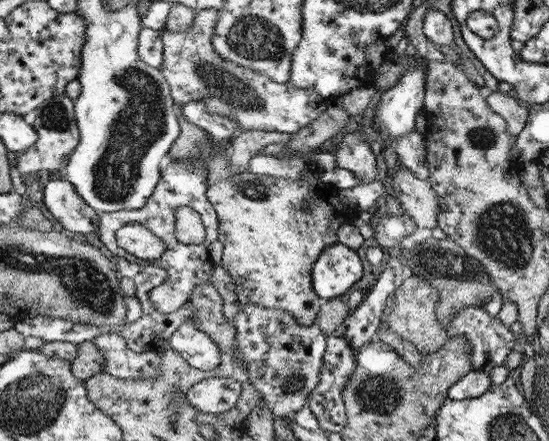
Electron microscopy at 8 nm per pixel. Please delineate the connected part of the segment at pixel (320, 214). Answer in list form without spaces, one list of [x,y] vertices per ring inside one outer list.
[[[177,106],[182,131],[179,139],[172,143],[169,155],[172,161],[208,161],[207,199],[218,213],[217,242],[224,246],[221,266],[234,279],[235,291],[242,308],[248,304],[262,306],[265,309],[278,308],[286,314],[291,314],[300,326],[314,325],[321,305],[320,296],[314,289],[314,264],[326,248],[338,243],[339,229],[344,225],[353,224],[358,211],[342,203],[338,199],[337,191],[319,179],[321,172],[316,169],[310,169],[306,175],[296,180],[252,174],[249,171],[228,176],[230,162],[224,160],[219,151],[226,150],[228,145],[223,147],[222,142],[212,142],[204,130],[200,130],[194,124],[188,124],[180,114],[181,108]]]

